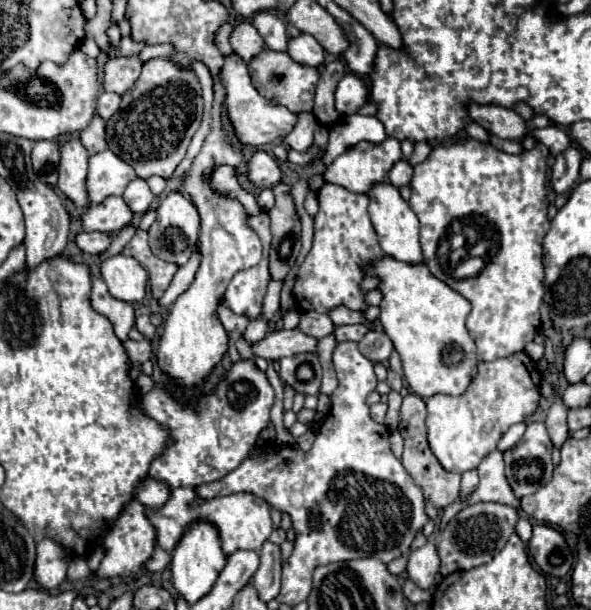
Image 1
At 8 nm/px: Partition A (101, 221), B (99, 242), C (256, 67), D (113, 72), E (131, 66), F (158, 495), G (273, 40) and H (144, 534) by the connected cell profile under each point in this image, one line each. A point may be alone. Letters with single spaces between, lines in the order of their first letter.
A
B
C
D E
F
G
H

